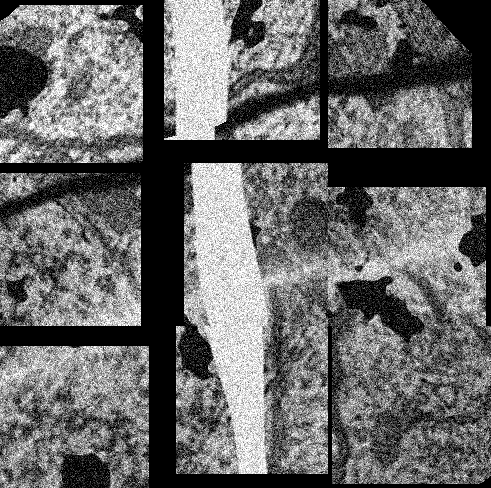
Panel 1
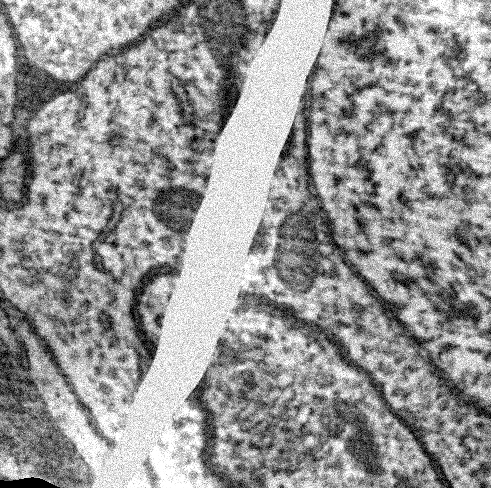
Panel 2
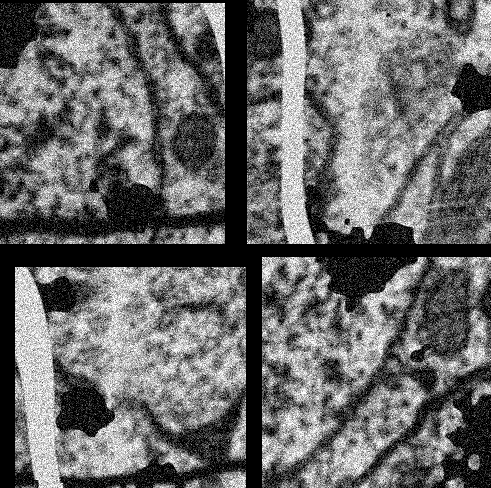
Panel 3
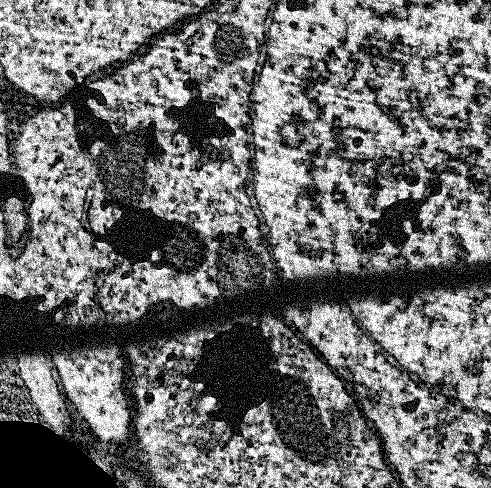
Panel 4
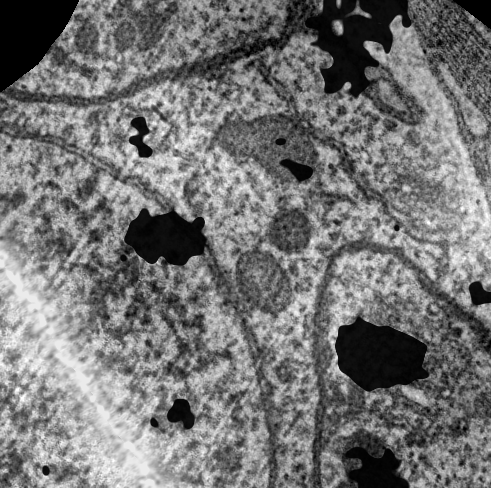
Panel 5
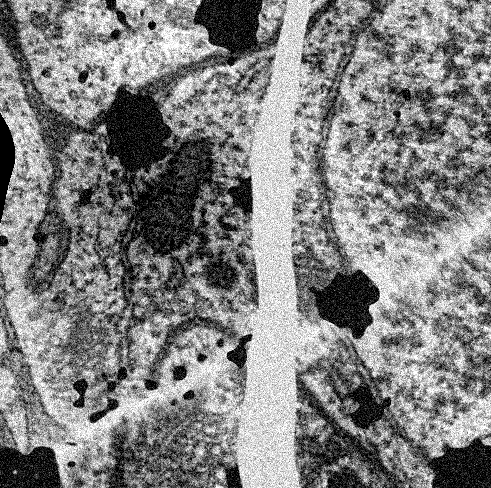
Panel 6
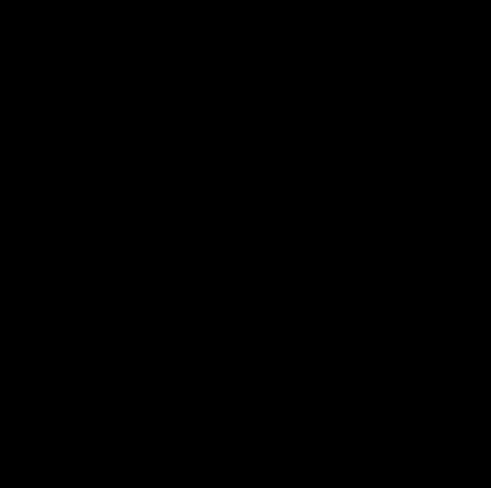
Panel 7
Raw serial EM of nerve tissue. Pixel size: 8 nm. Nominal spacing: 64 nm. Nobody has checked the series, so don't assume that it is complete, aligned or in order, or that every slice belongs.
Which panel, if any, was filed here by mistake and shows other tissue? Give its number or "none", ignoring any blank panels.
none

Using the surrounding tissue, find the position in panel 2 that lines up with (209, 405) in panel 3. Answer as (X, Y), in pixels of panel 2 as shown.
(41, 52)

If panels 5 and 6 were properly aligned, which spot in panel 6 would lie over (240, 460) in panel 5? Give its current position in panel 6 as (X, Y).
(431, 412)

